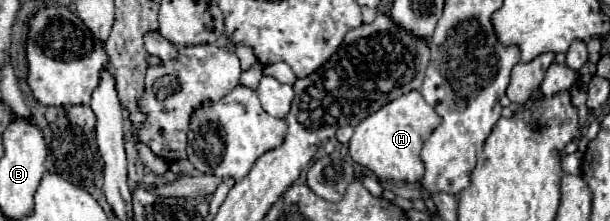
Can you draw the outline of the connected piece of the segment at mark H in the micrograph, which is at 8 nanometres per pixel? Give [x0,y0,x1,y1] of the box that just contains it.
[350,91,438,183]

